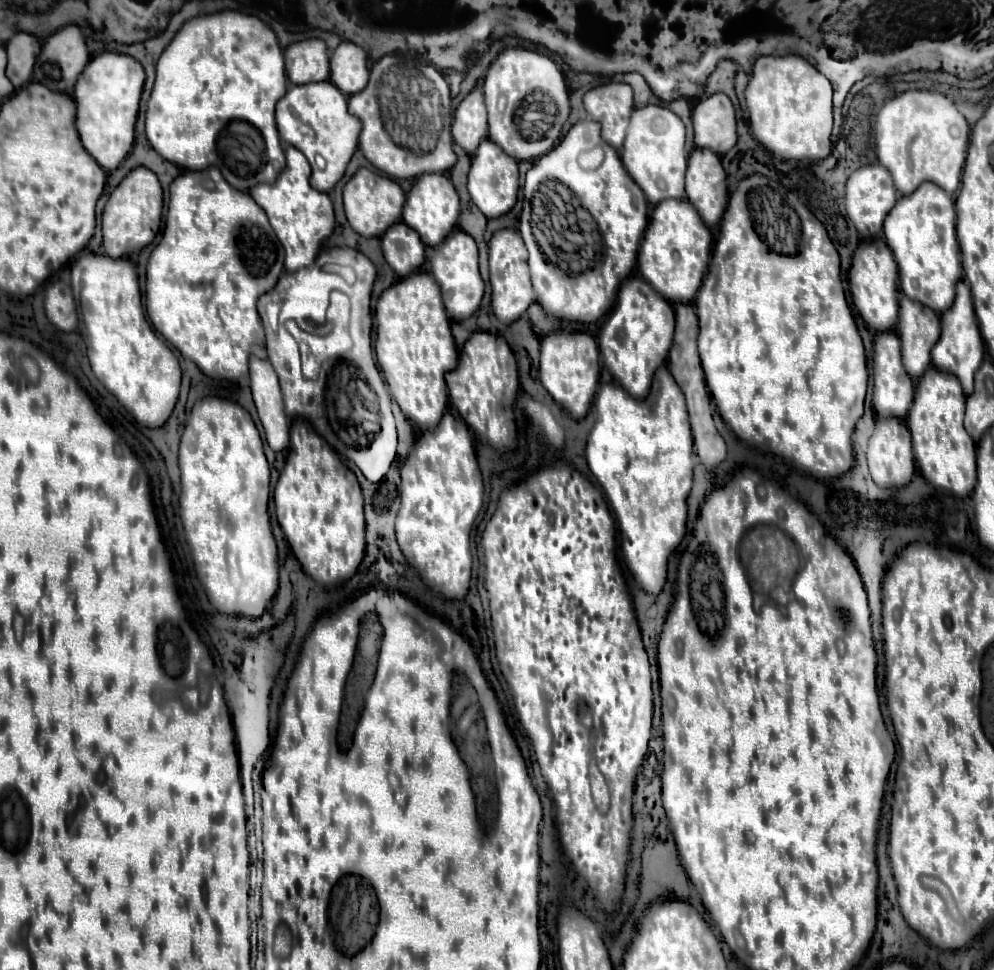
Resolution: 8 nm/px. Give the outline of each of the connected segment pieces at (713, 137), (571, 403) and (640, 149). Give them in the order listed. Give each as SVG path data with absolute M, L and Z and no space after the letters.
M722 92L702 98L692 112L694 144L716 154L726 154L736 144L736 118L730 98Z
M556 330L554 334L548 334L542 338L542 350L540 350L540 382L542 386L552 394L552 398L564 406L572 418L580 420L586 416L592 398L596 394L596 384L600 376L600 356L598 346L592 336L584 332L564 332Z
M654 104L634 108L620 156L624 168L644 190L650 204L658 204L666 198L684 198L684 172L688 162L684 150L684 124L672 110Z

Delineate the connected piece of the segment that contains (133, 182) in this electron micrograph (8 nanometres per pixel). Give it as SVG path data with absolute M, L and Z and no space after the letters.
M136 166L130 170L122 182L112 190L102 216L102 232L104 232L104 252L112 258L134 256L140 248L150 244L160 230L162 216L162 186L158 176L146 168Z

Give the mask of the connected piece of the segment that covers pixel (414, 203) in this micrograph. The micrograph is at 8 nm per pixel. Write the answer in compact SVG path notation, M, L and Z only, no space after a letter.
M422 174L422 178L416 178L414 186L406 196L402 220L412 230L418 230L422 242L426 242L428 246L438 246L456 228L458 214L460 214L460 198L450 178L446 174Z

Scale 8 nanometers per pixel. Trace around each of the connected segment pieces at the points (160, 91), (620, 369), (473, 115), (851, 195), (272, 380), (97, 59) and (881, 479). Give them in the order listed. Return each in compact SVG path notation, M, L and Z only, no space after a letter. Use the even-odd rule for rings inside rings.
M236 10L196 16L188 20L156 62L156 82L148 100L146 136L152 148L186 170L216 166L236 190L250 190L262 182L276 182L286 166L282 142L274 122L274 106L286 92L282 48L276 34L256 16Z
M640 276L626 278L626 282L622 282L620 286L618 302L598 336L602 362L630 396L644 398L650 390L650 382L656 368L668 358L672 334L674 334L672 304L666 302L666 298L662 298L644 278ZM620 330L624 332L624 340L618 340Z
M478 88L466 94L466 98L458 104L452 120L452 136L458 146L462 146L468 154L472 154L478 144L488 138L488 122L486 122L486 106L484 96Z
M866 164L850 174L850 178L846 182L846 210L862 240L870 240L880 234L884 216L892 210L894 204L896 204L896 190L894 190L892 178L884 166Z
M250 358L250 390L270 448L276 452L286 450L290 422L284 412L278 376L268 360Z
M102 52L94 56L86 64L86 70L82 70L78 76L72 94L78 106L78 134L82 138L82 146L104 170L116 170L134 144L134 124L138 116L142 84L144 70L140 62L132 56L116 52Z
M876 418L874 432L868 440L866 458L868 458L870 474L880 488L900 488L908 484L914 474L914 454L910 430L906 422L900 418Z

